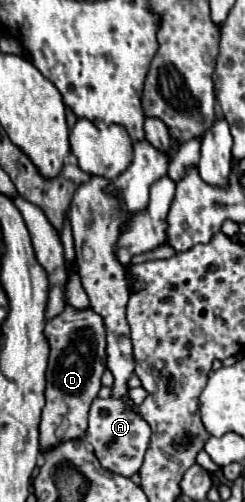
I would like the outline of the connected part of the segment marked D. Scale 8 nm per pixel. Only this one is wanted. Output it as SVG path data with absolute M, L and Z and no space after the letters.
M66 305L66 309L50 319L44 329L48 343L50 343L50 359L46 369L46 405L42 409L42 423L40 423L40 447L48 449L58 445L66 439L78 439L84 437L88 427L88 409L92 399L98 395L102 383L100 377L106 371L106 325L102 325L102 317L94 313L94 309L76 309L72 305Z

